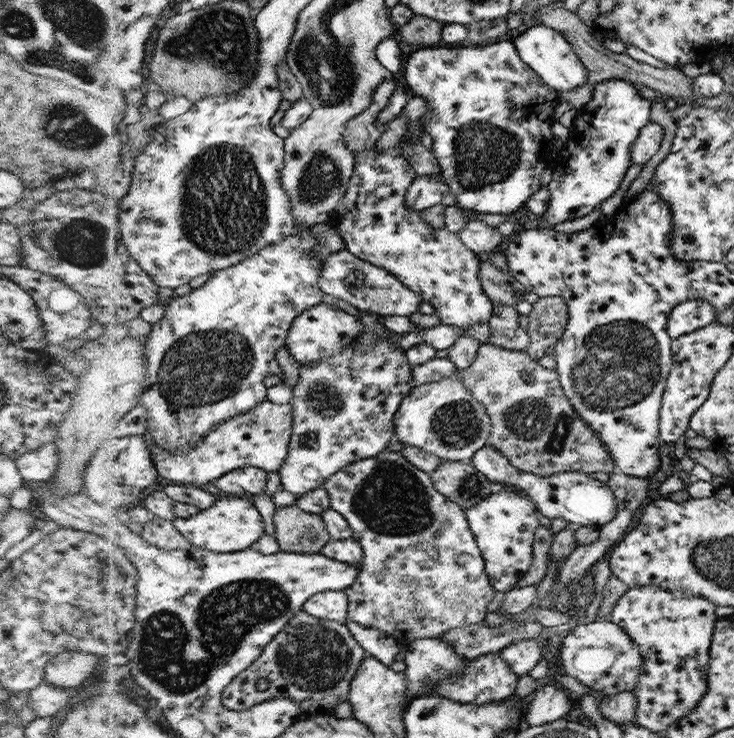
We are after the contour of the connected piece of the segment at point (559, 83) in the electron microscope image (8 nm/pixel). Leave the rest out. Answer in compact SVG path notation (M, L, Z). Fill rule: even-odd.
M534 25L518 35L513 43L520 53L520 57L526 64L533 68L542 80L546 81L552 88L559 91L569 91L585 85L587 70L573 48L568 52L566 38L553 28L548 26Z

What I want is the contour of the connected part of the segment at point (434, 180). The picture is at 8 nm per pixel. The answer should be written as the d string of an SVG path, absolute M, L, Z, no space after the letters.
M434 175L417 176L413 180L409 192L406 193L406 208L420 212L438 204L444 204L447 208L455 206L460 209L456 197L440 177Z

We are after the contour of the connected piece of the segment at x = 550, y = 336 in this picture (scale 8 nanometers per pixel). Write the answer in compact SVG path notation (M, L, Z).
M540 297L529 312L529 324L526 330L530 343L525 348L525 351L539 361L545 354L548 348L556 345L556 342L562 337L569 321L569 306L562 297Z

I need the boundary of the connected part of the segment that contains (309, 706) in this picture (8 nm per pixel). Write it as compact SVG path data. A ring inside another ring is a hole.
M302 610L288 623L285 630L266 647L261 658L253 664L253 667L241 673L241 676L227 688L225 691L226 707L232 711L248 711L272 700L292 698L296 703L302 705L302 709L306 711L306 717L323 708L335 708L351 698L354 676L361 668L361 663L365 660L364 656L366 656L366 651L357 640L354 640L354 633L347 624L318 618ZM262 679L267 679L270 682L271 687L266 691L258 688L258 682Z

